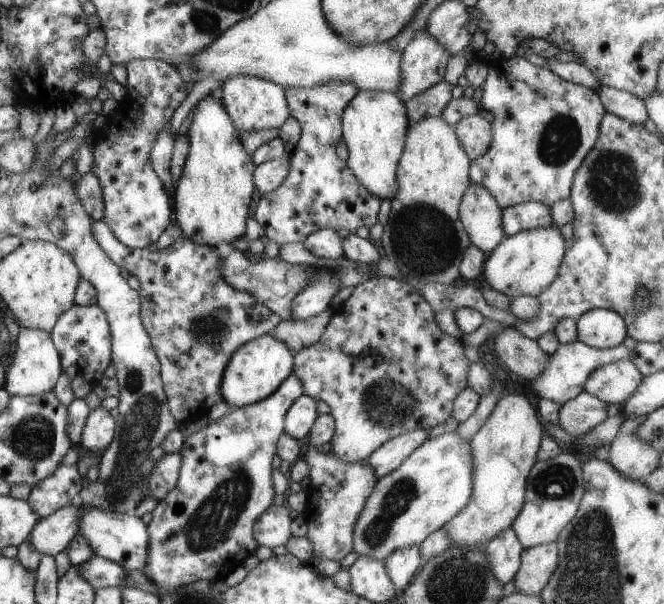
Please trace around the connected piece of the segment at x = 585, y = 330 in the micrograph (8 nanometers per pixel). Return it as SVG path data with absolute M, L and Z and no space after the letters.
M595 308L577 319L577 335L588 346L608 350L624 342L627 326L617 312Z

